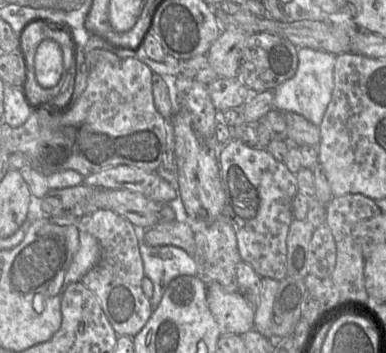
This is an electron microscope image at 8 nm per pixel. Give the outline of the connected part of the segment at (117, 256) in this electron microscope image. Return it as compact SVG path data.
M108 209L96 210L79 220L97 239L100 247L98 262L80 281L95 294L116 334L134 337L152 314L150 299L145 296L142 289L145 274L138 244L140 230L127 218Z

